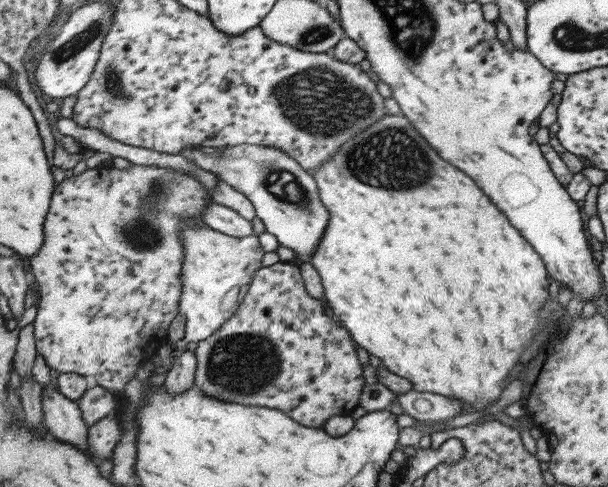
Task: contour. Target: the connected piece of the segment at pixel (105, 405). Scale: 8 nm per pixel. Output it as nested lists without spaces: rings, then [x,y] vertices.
[[[100,385],[89,389],[78,403],[84,420],[90,427],[99,420],[114,414],[114,408],[116,408],[113,392]]]

